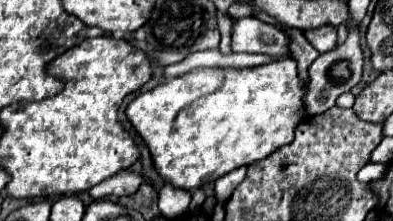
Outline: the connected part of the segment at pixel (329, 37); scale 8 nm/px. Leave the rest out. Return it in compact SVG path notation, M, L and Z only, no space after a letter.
M322 25L318 29L306 29L304 37L318 49L318 53L326 53L336 47L336 27L332 25Z

